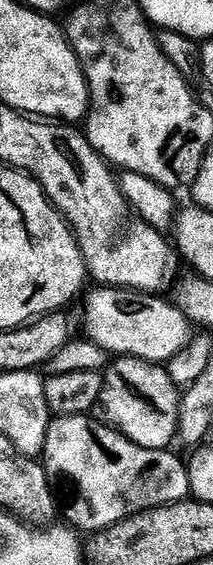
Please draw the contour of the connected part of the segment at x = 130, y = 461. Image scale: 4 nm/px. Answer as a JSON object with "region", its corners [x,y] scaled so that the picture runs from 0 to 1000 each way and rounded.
{"region":[[[423,735],[254,738],[192,809],[225,841],[315,862],[333,876],[333,906],[357,920],[347,926],[394,943],[460,945],[488,935],[521,935],[568,924],[592,913],[638,913],[648,906],[695,906],[709,899],[770,899],[784,892],[840,892],[901,876],[883,823],[864,816],[854,821],[817,807],[817,798],[700,796],[681,789],[643,789],[643,782],[587,775],[573,765],[479,742],[427,742]]]}

